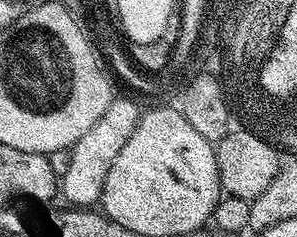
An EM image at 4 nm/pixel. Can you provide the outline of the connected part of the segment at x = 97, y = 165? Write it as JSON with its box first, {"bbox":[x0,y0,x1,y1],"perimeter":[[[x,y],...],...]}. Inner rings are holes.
{"bbox":[60,100,140,207],"perimeter":[[[114,100],[108,103],[104,115],[100,115],[94,126],[84,131],[84,135],[80,135],[78,142],[68,150],[70,162],[66,170],[60,173],[60,193],[63,198],[66,196],[68,200],[82,205],[78,207],[88,207],[84,205],[90,205],[93,201],[95,204],[101,198],[104,179],[108,179],[108,171],[112,171],[112,163],[116,163],[116,155],[120,155],[124,143],[132,139],[132,131],[136,131],[140,118],[139,113],[126,111],[126,105],[117,105]]]}

